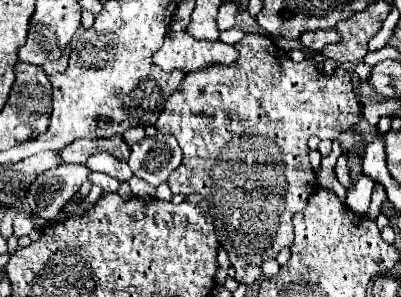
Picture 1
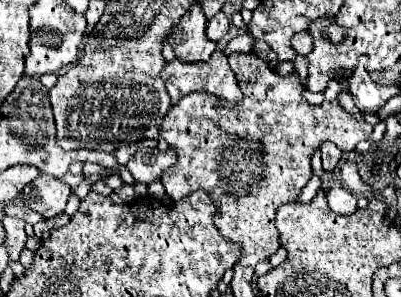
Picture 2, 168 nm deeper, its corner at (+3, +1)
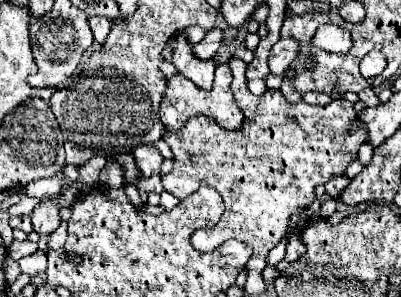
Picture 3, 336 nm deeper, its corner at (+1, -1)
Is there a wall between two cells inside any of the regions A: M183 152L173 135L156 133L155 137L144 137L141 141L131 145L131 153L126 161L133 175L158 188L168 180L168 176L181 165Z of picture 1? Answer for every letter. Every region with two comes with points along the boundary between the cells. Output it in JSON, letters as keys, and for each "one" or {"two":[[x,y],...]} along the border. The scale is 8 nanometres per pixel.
{"A":"one"}

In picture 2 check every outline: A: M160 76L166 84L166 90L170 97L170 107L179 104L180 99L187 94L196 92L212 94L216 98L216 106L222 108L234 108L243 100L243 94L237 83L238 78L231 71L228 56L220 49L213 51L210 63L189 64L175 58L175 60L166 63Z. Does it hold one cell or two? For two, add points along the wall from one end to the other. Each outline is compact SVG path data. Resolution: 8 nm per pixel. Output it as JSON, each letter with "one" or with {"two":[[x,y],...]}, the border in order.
{"A":"one"}

